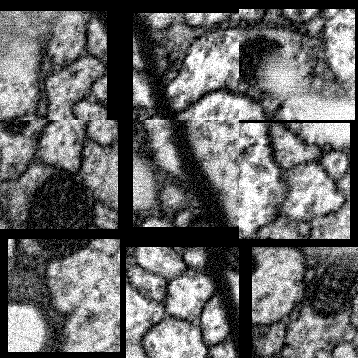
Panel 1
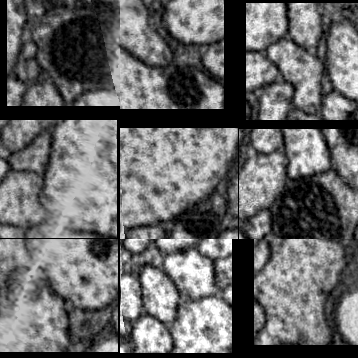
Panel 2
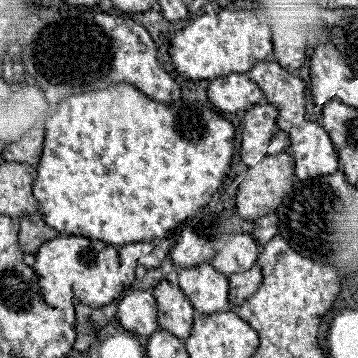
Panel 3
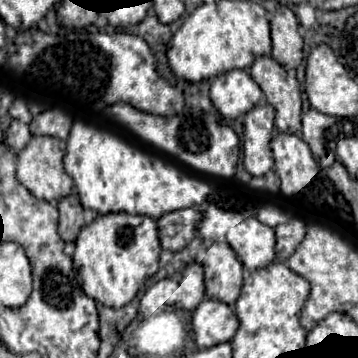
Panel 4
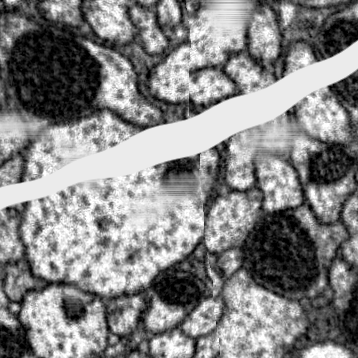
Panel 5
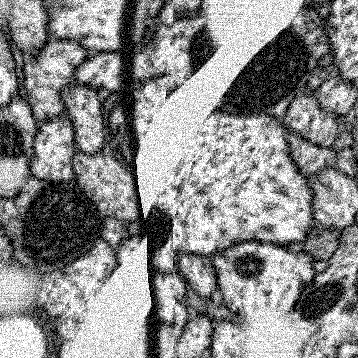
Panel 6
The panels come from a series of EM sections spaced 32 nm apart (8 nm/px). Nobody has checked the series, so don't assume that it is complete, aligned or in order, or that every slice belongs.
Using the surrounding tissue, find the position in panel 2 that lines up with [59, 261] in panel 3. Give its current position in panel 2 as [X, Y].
[67, 252]

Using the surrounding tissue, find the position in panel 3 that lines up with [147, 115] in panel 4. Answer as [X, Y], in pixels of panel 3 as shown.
[150, 101]

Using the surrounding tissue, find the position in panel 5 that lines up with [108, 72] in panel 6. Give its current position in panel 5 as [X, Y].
[208, 87]

